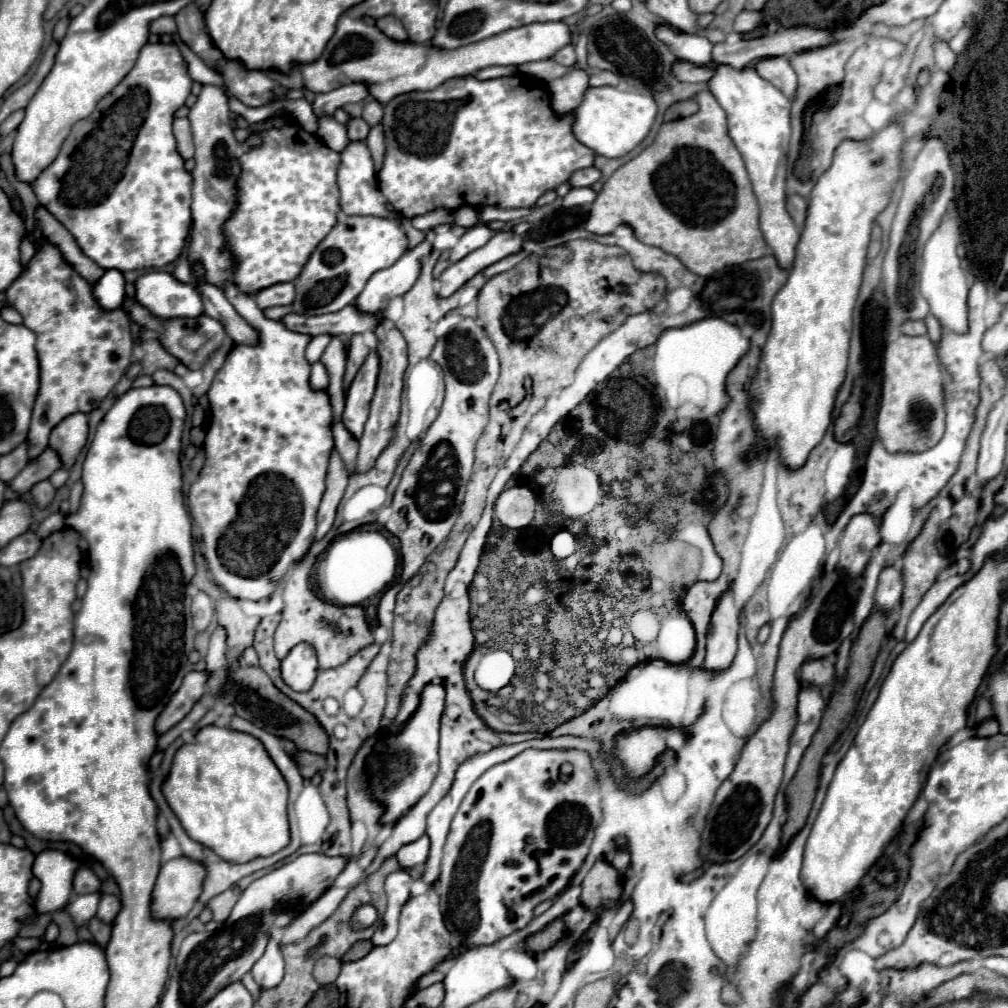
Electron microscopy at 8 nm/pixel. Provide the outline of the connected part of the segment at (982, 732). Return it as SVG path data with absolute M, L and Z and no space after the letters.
M989 718L989 720L983 720L979 726L977 726L977 736L993 736L999 732L999 724L995 718Z

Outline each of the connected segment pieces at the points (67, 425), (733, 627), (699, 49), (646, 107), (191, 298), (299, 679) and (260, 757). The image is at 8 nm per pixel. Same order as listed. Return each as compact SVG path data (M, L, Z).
M83 412L69 414L49 434L49 446L59 452L65 468L73 466L77 454L87 442L87 420L89 416Z
M729 586L715 602L709 630L707 630L707 656L705 668L727 668L737 652L739 610L733 600L733 586Z
M657 24L655 36L659 42L663 42L669 48L669 52L673 52L677 60L691 62L697 66L713 64L713 58L711 58L713 42L703 34L691 34L691 32L677 30L669 24Z
M621 80L617 86L587 88L583 102L573 112L575 120L571 128L575 138L587 148L591 148L595 154L601 154L605 158L619 158L641 144L641 140L649 134L653 126L655 114L657 104L653 96L639 94L637 86Z
M147 272L135 282L135 298L157 318L203 314L201 296L193 284L181 284L167 272Z
M301 642L281 660L281 678L295 692L307 692L317 676L317 658L313 646Z
M205 726L195 734L195 740L183 744L171 764L169 776L163 784L163 796L175 816L179 818L185 832L195 840L213 848L223 860L253 860L253 856L271 856L289 844L289 824L287 824L287 784L269 760L263 744L237 730Z

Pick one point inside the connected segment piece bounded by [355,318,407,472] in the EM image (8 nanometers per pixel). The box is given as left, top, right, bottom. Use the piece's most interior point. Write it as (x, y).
(391, 348)

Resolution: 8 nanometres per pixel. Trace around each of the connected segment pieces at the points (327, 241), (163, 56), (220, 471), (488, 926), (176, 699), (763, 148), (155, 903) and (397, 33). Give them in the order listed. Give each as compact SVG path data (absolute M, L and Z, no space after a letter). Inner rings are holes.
M341 214L333 230L315 248L303 272L299 274L295 282L297 296L293 302L293 310L297 314L327 314L353 304L371 274L389 268L407 252L407 248L407 234L397 220Z
M175 42L145 44L133 70L97 104L97 110L73 126L69 138L61 146L55 162L41 172L33 184L33 192L39 204L47 208L69 232L73 232L81 252L97 262L105 270L143 270L161 268L179 258L189 230L191 230L191 174L183 168L183 158L175 148L175 138L171 132L173 114L185 104L191 92L193 80L185 70L181 50ZM123 96L133 96L133 120L141 124L137 136L133 136L133 148L129 148L129 164L121 172L121 180L113 184L109 196L93 204L65 204L61 200L61 172L69 168L77 144L101 124L109 114L109 108L117 104Z
M229 284L225 288L225 296L227 300L235 306L235 310L253 326L257 328L259 332L259 344L257 346L233 346L233 350L227 354L225 358L225 364L221 366L221 370L215 374L213 378L213 384L207 392L209 396L209 404L211 404L211 424L209 424L209 430L207 430L207 436L205 436L205 464L197 476L197 480L191 484L189 488L189 494L187 494L187 504L189 504L189 510L191 510L191 516L193 520L197 522L197 526L201 528L201 552L203 552L203 558L207 560L207 568L209 568L209 574L213 578L213 582L223 588L229 596L233 598L243 598L243 600L261 600L261 598L267 598L273 594L277 582L283 578L287 566L293 562L293 560L299 560L307 554L309 546L313 544L315 540L315 514L317 514L317 508L319 508L319 502L321 502L321 496L325 492L325 472L327 472L327 460L329 460L329 452L333 448L333 434L331 434L331 422L333 422L333 416L331 416L331 404L329 404L329 396L325 392L313 392L309 388L309 368L311 364L305 360L305 346L309 344L311 336L307 334L297 334L297 332L291 332L287 330L281 322L277 320L267 320L261 312L261 308L257 306L255 298L253 296L245 296L235 284Z
M527 748L521 754L517 754L515 758L495 764L493 768L489 768L467 792L465 800L461 802L461 808L457 810L457 816L451 822L451 830L445 842L445 852L443 852L443 862L441 862L441 876L435 882L437 892L441 894L441 912L445 916L445 926L451 932L451 942L453 946L481 946L481 944L493 944L499 938L513 934L515 930L525 928L531 918L533 918L533 908L543 902L543 900L551 900L555 898L571 880L571 876L581 868L585 856L589 854L589 846L593 842L593 834L595 828L601 824L601 786L597 780L597 772L593 768L593 760L589 756L589 752L583 750L535 750L535 748Z
M189 672L183 678L181 688L171 696L165 710L155 720L155 732L161 736L177 722L181 722L193 708L193 704L203 696L207 682L207 672Z
M713 64L713 76L707 80L709 92L717 98L719 106L727 114L729 136L735 142L741 158L747 166L747 174L753 182L755 196L761 208L761 232L771 248L779 268L789 270L795 260L795 246L799 230L785 210L785 174L789 152L789 98L771 82L761 78L753 68L733 68L729 64Z
M179 856L165 862L159 870L151 896L153 916L159 920L187 916L203 890L205 874L205 864L189 856Z
M383 16L377 20L377 28L381 28L387 36L393 36L395 40L407 40L407 32L401 24L401 20L397 20L395 16Z

